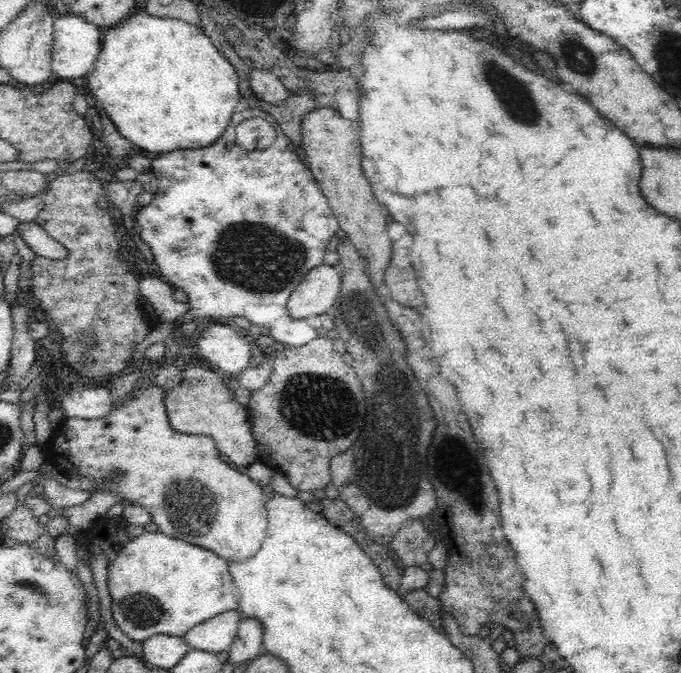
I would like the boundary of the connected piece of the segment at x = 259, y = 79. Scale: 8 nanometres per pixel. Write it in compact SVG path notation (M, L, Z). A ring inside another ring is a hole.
M254 61L251 65L252 74L250 74L250 84L256 98L274 106L281 107L285 105L285 100L290 96L290 92L284 88L274 74L264 70L262 66Z

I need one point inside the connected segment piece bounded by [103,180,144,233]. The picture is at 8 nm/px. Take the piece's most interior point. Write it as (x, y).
(123, 194)

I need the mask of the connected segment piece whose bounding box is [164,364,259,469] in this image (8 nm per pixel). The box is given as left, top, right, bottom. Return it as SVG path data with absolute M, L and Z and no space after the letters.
M200 366L184 368L184 384L172 386L164 398L164 408L173 430L191 435L204 435L212 438L217 451L229 464L236 468L247 468L258 462L258 452L254 438L250 434L250 423L244 418L246 408L236 404L232 394L226 388L226 380L216 372L210 372Z

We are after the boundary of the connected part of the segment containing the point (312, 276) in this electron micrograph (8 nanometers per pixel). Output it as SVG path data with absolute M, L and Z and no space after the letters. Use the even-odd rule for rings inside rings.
M322 262L312 268L292 291L287 302L289 316L306 319L312 315L320 315L330 306L336 306L340 291L340 268Z

